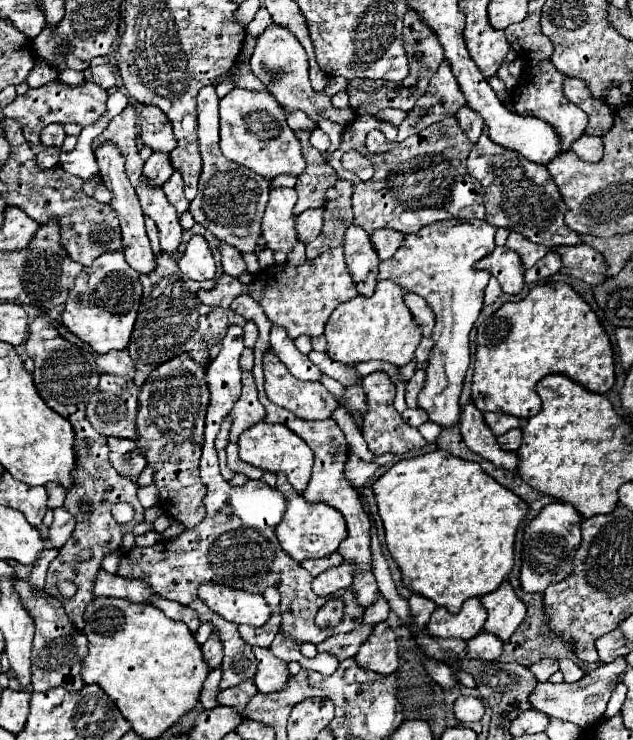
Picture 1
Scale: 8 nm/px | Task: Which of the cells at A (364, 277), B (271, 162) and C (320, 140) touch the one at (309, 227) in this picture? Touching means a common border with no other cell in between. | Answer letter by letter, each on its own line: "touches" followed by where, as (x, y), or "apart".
A: apart
B: apart
C: apart

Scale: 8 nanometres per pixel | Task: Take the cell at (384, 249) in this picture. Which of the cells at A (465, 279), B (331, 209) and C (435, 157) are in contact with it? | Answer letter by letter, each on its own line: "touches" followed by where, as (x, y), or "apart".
A: touches (395, 250)
B: apart
C: touches (388, 228)

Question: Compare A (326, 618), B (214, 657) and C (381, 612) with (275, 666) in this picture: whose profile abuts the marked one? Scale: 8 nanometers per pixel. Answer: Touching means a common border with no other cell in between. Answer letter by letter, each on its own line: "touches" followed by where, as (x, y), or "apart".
A: apart
B: apart
C: apart

